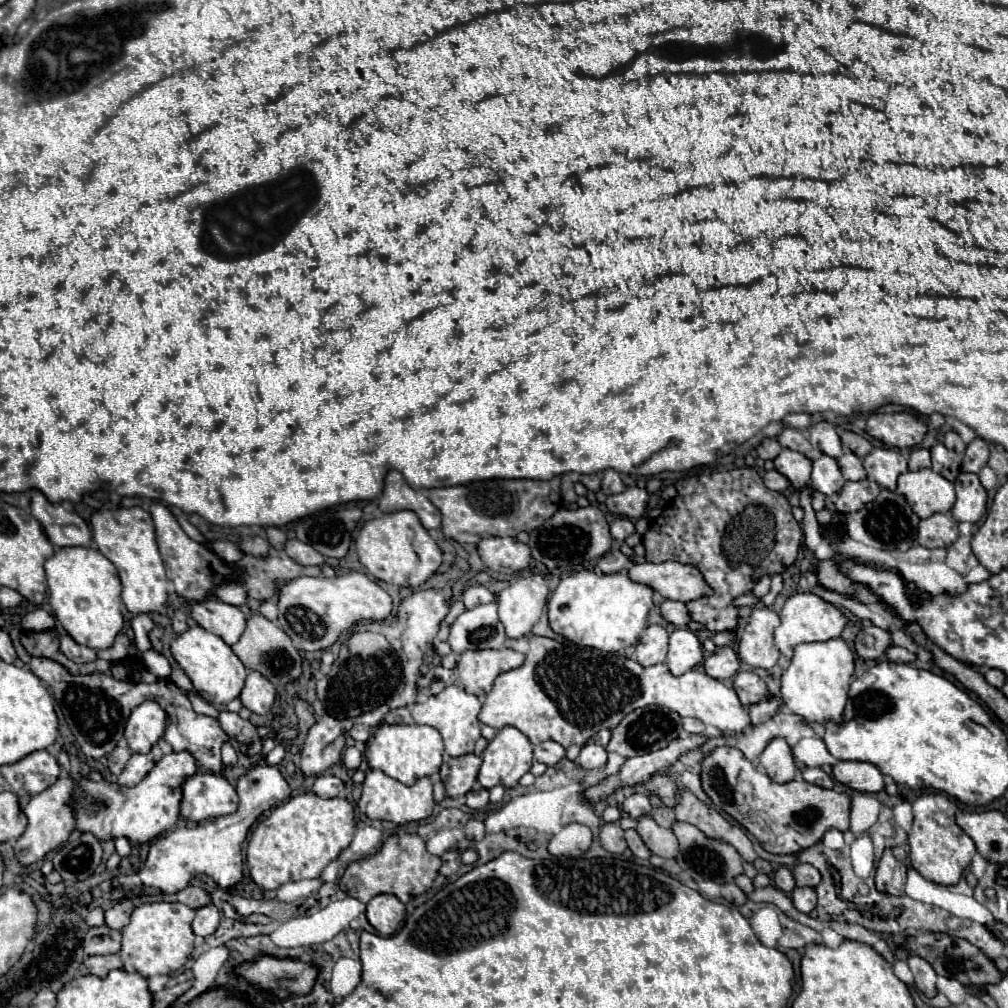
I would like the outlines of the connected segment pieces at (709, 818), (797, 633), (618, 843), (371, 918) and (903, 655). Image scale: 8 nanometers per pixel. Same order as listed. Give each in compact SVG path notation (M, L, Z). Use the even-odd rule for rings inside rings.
M678 788L678 790L676 790L676 796L678 796L678 804L674 806L676 820L694 824L694 826L696 826L698 830L702 830L708 838L716 838L716 840L722 840L722 842L732 844L746 862L754 862L756 852L754 852L752 842L750 842L750 838L746 836L746 832L744 832L742 826L726 820L718 810L710 808L710 806L708 806L706 802L702 802L702 800L698 800L698 798L696 798L690 790L686 790L686 788Z
M804 592L804 594L794 594L786 600L782 612L780 612L780 620L782 624L776 628L774 632L774 642L780 648L780 652L784 656L792 656L794 648L802 642L816 642L816 640L830 640L842 634L848 618L844 616L844 612L840 608L836 608L834 604L828 604L824 598L820 598L814 592Z
M602 824L600 828L600 844L614 854L622 854L626 850L624 830L618 824Z
M378 894L368 902L366 916L368 916L368 922L376 928L376 932L390 936L398 930L400 922L404 920L406 908L396 896Z
M892 646L892 648L888 648L888 658L894 660L894 662L912 662L912 660L914 660L914 654L910 654L910 652L904 650L904 648Z

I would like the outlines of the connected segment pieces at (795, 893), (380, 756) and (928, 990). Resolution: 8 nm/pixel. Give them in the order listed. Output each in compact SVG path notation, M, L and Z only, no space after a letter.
M806 886L804 888L794 888L792 890L792 902L800 912L808 914L816 906L816 890L806 888Z
M380 724L374 736L366 742L366 760L372 770L382 770L384 774L400 780L402 784L414 784L418 778L432 776L442 764L442 736L432 726L420 724Z
M910 956L908 966L914 974L916 988L922 990L926 996L934 996L936 994L936 972L934 972L934 968L920 956Z

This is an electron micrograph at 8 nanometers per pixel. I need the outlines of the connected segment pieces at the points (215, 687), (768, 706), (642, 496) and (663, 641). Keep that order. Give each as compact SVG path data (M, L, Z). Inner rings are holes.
M198 624L190 626L184 634L180 634L172 642L172 654L174 654L176 662L180 664L180 668L192 680L196 692L206 702L216 704L216 706L224 706L242 692L244 682L246 682L246 674L248 674L246 666L220 636L204 630L202 626L198 626Z
M772 696L770 700L764 698L764 700L760 700L760 702L752 704L752 706L748 706L748 714L750 714L752 724L756 726L756 724L762 722L762 718L774 718L780 708L782 708L780 698L774 698L774 696Z
M628 486L624 492L606 498L606 506L610 512L632 520L638 520L644 514L646 502L648 502L648 492L638 486Z
M650 624L636 646L636 660L642 666L652 666L664 662L668 654L668 632L660 624Z

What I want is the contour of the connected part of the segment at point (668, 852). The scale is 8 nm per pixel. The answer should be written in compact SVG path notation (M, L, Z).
M642 816L638 820L636 832L642 836L644 844L650 848L652 854L662 858L676 858L678 854L678 838L672 830L658 826L650 816Z

